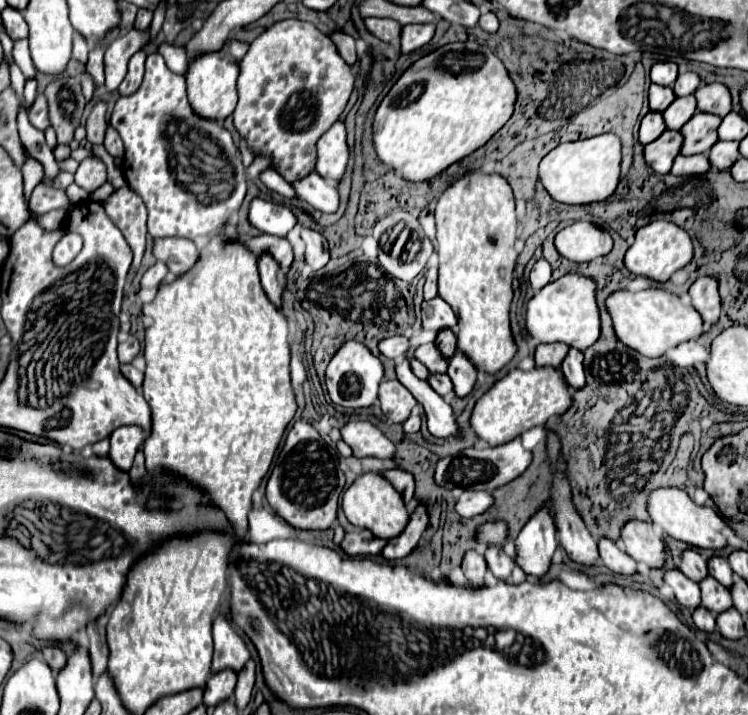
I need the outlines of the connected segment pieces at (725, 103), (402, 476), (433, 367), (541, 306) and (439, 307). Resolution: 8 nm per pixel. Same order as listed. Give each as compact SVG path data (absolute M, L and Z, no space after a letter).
M704 83L694 93L698 99L698 111L726 117L732 111L732 97L724 83Z
M392 469L392 471L382 471L380 475L386 477L402 493L402 497L404 497L406 503L412 501L415 493L415 481L408 471L404 471L404 469Z
M428 343L428 345L420 345L416 351L414 351L414 357L426 365L428 371L432 373L446 373L448 369L448 361L440 355L440 351L436 349L434 343Z
M568 273L558 281L550 281L542 291L538 291L526 313L526 327L538 343L562 341L570 347L586 349L600 337L600 311L596 303L596 281L578 273Z
M440 297L432 301L422 303L422 327L432 329L432 331L442 331L442 329L454 329L456 327L456 315L454 311L442 301Z

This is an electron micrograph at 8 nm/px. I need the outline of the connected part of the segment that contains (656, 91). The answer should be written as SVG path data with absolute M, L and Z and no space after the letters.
M650 85L650 109L652 111L664 111L672 101L676 99L672 87L662 87L662 85Z

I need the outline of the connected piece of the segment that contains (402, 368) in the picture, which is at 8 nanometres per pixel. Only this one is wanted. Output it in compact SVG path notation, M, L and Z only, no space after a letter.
M402 357L396 361L396 377L406 389L414 395L414 399L424 407L426 419L428 419L428 431L434 437L448 439L448 437L462 437L460 425L454 419L452 407L446 399L442 399L426 381L420 381L410 371L410 359Z

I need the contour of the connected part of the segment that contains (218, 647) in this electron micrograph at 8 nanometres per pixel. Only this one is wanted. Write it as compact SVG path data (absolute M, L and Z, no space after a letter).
M220 613L214 619L214 661L212 661L212 673L218 673L220 669L234 669L240 671L244 663L250 659L250 651L244 643L244 639L236 633L234 625L226 619L224 613Z

